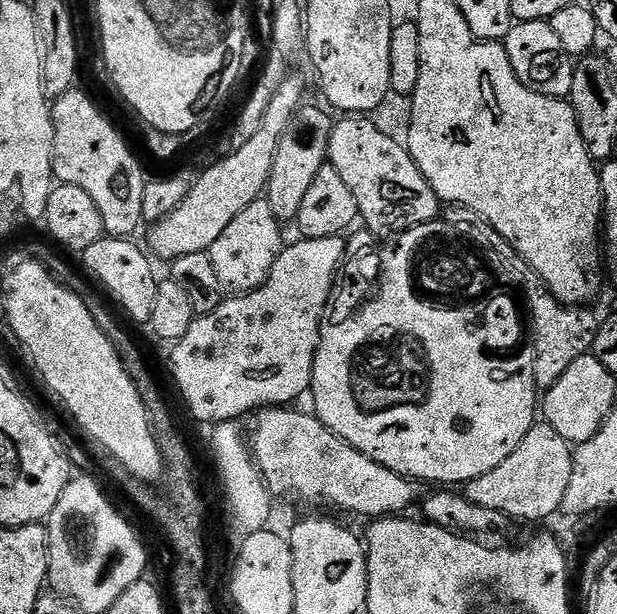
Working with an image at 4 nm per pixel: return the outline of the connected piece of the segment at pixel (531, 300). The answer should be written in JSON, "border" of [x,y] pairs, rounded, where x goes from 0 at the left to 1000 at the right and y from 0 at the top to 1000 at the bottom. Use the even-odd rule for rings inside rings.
{"border":[[[870,453],[854,454],[849,463],[856,513],[865,536],[865,622],[874,634],[901,629],[901,621],[934,590],[934,583],[951,578],[963,565],[972,515],[956,508],[955,500],[909,495]]]}

